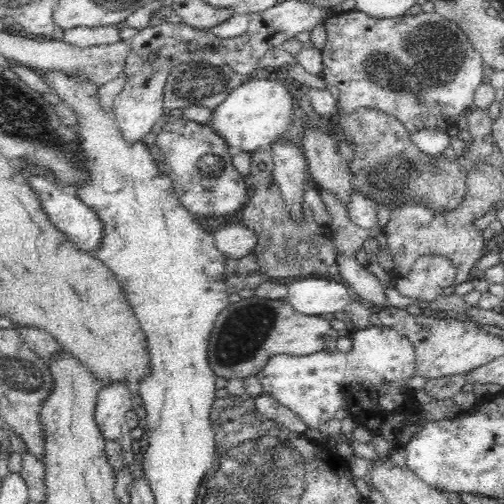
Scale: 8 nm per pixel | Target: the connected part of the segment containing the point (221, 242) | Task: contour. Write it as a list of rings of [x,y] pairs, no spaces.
[[[242,224],[218,228],[214,232],[214,238],[216,248],[233,259],[248,256],[258,244],[258,233]]]

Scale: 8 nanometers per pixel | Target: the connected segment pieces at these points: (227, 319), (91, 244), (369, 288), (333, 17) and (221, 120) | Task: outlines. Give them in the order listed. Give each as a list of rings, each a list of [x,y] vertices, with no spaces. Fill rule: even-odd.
[[[241,298],[240,302],[229,303],[215,321],[209,339],[209,364],[216,377],[246,379],[257,376],[274,356],[315,354],[334,347],[342,335],[324,318],[295,312],[286,299]]]
[[[26,175],[28,184],[33,191],[38,194],[38,199],[42,200],[42,207],[48,213],[50,221],[56,228],[67,236],[67,239],[79,247],[80,250],[93,254],[94,250],[100,248],[102,236],[104,236],[104,223],[86,203],[82,202],[78,196],[71,195],[58,187],[55,183],[48,180],[43,175]]]
[[[336,248],[334,259],[339,266],[340,278],[346,282],[346,286],[354,288],[360,300],[376,311],[390,307],[386,301],[385,287],[380,284],[378,277],[358,263],[355,256],[342,255]]]
[[[355,9],[333,12],[323,24],[327,41],[320,50],[323,66],[320,76],[337,96],[338,110],[344,115],[356,109],[376,109],[396,117],[412,134],[422,129],[446,131],[465,109],[472,108],[476,88],[485,76],[483,58],[456,21],[442,17],[438,11],[377,19]]]
[[[274,77],[258,80],[250,78],[231,90],[222,104],[214,107],[208,124],[224,137],[234,152],[251,154],[259,149],[270,148],[288,136],[292,126],[292,108],[292,94],[284,83],[276,82]]]

